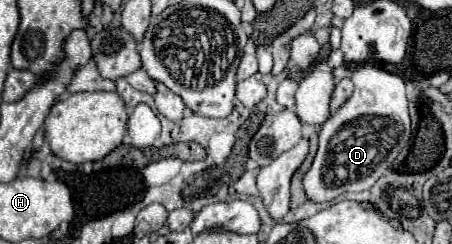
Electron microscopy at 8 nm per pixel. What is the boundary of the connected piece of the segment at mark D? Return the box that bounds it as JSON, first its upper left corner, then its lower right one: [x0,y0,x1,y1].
[304,63,412,201]

